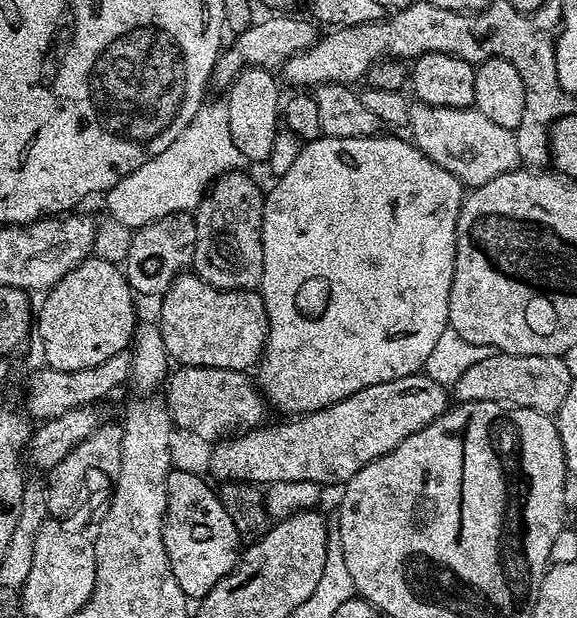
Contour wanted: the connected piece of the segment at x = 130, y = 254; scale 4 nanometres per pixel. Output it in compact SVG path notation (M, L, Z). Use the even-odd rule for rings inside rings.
M175 212L159 217L132 232L127 250L124 252L123 270L129 288L138 296L160 297L173 284L174 279L192 264L197 240L197 221L192 214Z

